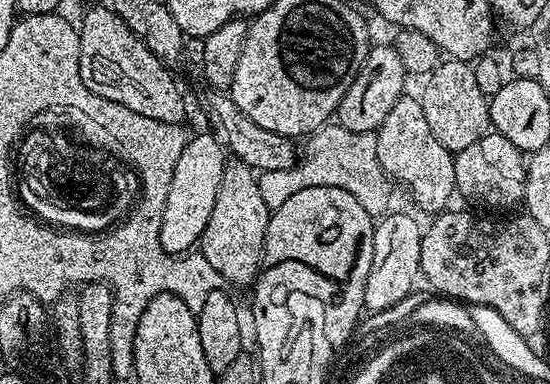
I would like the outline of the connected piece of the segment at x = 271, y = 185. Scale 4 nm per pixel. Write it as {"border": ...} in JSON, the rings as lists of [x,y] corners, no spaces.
{"border":[[[332,122],[321,128],[305,144],[308,145],[302,148],[302,158],[297,159],[293,168],[259,173],[260,189],[264,192],[266,206],[271,209],[282,206],[286,198],[310,186],[334,186],[354,194],[354,198],[358,198],[358,202],[362,202],[364,209],[374,218],[389,211],[393,185],[378,162],[375,132],[346,130],[339,123]]]}

